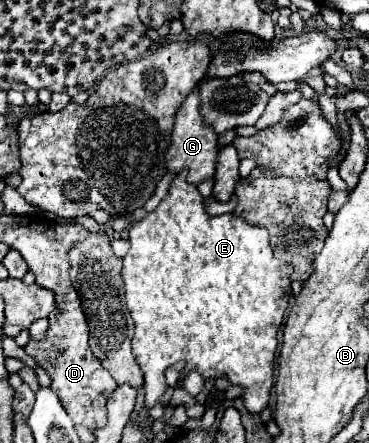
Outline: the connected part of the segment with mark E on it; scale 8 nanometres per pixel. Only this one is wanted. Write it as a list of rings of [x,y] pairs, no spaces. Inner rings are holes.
[[[184,170],[174,178],[170,192],[160,202],[160,206],[128,230],[130,250],[124,256],[122,278],[126,290],[126,306],[136,324],[132,352],[144,372],[146,406],[154,420],[162,418],[168,406],[184,406],[188,418],[200,420],[204,416],[204,406],[198,404],[196,398],[192,398],[182,388],[184,376],[190,370],[196,370],[204,380],[228,378],[232,384],[242,386],[242,400],[246,410],[252,414],[262,412],[268,406],[270,388],[274,382],[272,372],[278,346],[276,334],[293,297],[290,280],[292,266],[274,258],[266,228],[250,226],[248,222],[232,214],[208,216],[202,200],[204,198],[196,190],[196,186],[186,182]],[[176,362],[186,362],[186,366],[182,370],[180,382],[176,384],[170,404],[162,404],[160,396],[166,392],[164,372]]]

